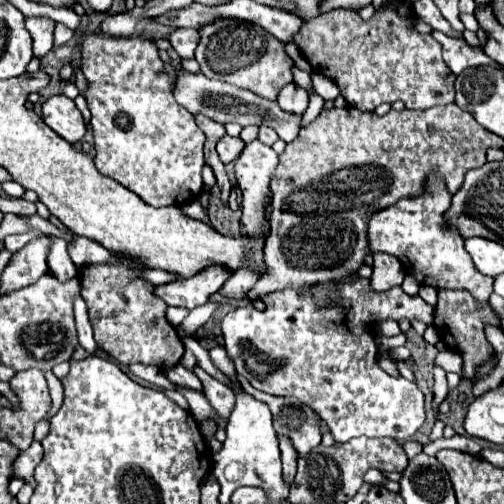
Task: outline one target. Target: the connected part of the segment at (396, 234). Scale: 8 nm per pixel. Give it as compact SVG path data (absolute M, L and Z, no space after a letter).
M430 178L428 196L418 198L404 198L396 206L388 210L380 210L368 222L368 240L370 240L370 254L388 252L396 256L406 272L416 274L420 284L430 284L434 288L452 288L452 290L468 290L478 302L486 302L492 294L494 278L480 274L464 250L464 240L456 232L444 232L440 226L444 224L442 214L450 206L450 194L442 180Z

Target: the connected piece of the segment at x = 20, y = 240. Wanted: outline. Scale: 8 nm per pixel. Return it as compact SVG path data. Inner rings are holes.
M26 232L26 234L20 234L20 236L8 236L8 238L4 238L4 246L10 252L18 252L26 242L30 242L36 236L40 236L40 234L38 232Z

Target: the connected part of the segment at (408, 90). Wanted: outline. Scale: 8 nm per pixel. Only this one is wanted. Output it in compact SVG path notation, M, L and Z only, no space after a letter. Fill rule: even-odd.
M388 2L384 8L376 10L374 18L368 22L362 20L360 14L354 10L330 10L304 22L292 40L300 48L312 70L334 80L340 86L348 104L356 106L358 110L370 112L382 102L392 104L396 100L402 100L406 108L412 110L426 110L432 106L446 106L455 102L456 76L448 70L446 62L442 60L440 44L432 40L430 34L418 34L414 30L410 10L408 6L404 6L404 2Z

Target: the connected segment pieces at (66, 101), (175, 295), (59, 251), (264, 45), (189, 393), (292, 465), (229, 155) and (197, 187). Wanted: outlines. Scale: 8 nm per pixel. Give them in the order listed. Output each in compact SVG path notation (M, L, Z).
M64 94L52 96L42 104L42 118L58 136L70 144L82 140L86 134L84 116L76 108L74 100Z
M212 264L204 270L200 270L192 278L178 278L168 284L154 286L156 296L160 296L170 306L186 306L196 308L200 304L208 302L208 296L218 292L226 278L230 276L230 270L222 264Z
M52 238L52 246L48 254L48 268L60 282L66 282L68 278L76 276L76 266L68 256L66 242L62 238Z
M216 20L214 24L200 28L200 34L202 38L196 48L196 60L204 76L252 90L268 100L276 100L280 88L292 82L292 58L284 52L282 42L266 30L260 30L260 26L238 20Z
M178 386L176 390L188 400L190 412L197 422L202 422L204 418L214 418L219 428L226 427L227 420L222 419L221 416L214 412L214 408L208 404L208 400L206 400L206 396L202 392L192 390L192 388L182 388L182 386Z
M280 436L280 452L282 452L282 472L284 472L284 482L292 484L294 470L296 470L296 452L288 438Z
M224 136L218 142L218 156L224 164L234 162L240 156L242 150L244 150L244 140L240 136L236 136L236 138L234 136Z
M92 34L82 44L82 72L90 84L86 102L92 112L96 168L138 194L150 206L182 206L196 200L202 190L204 168L204 132L196 126L194 116L184 110L172 96L172 84L164 72L164 62L152 40L142 38L108 38Z

